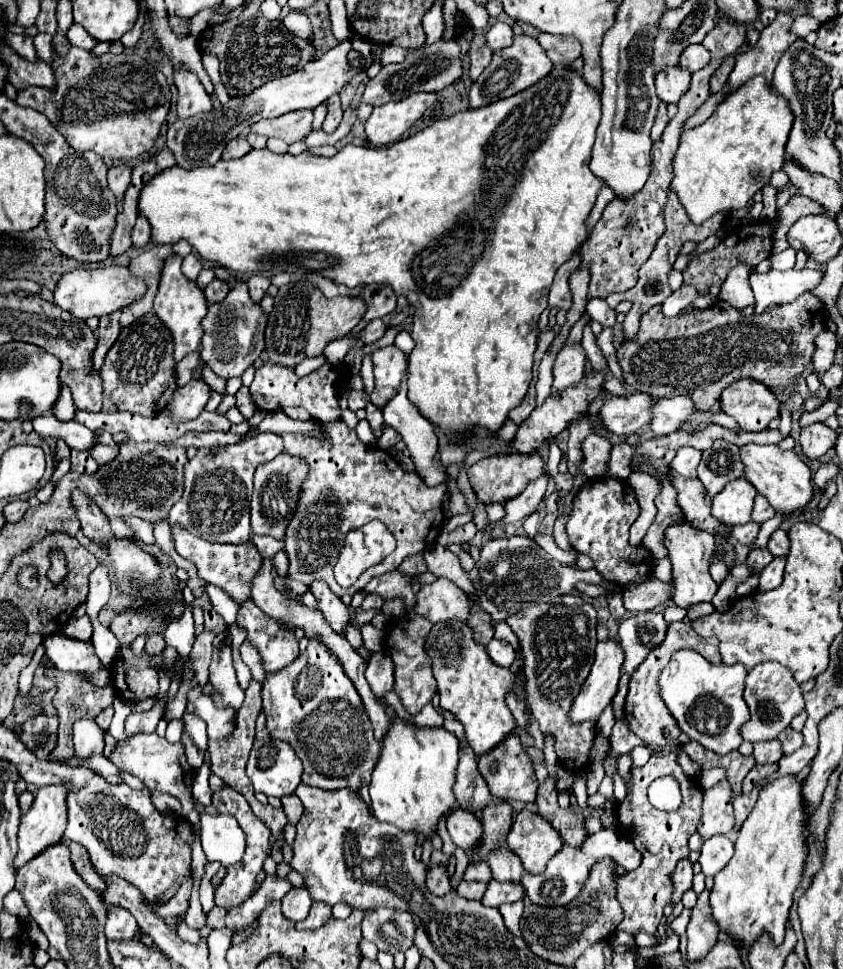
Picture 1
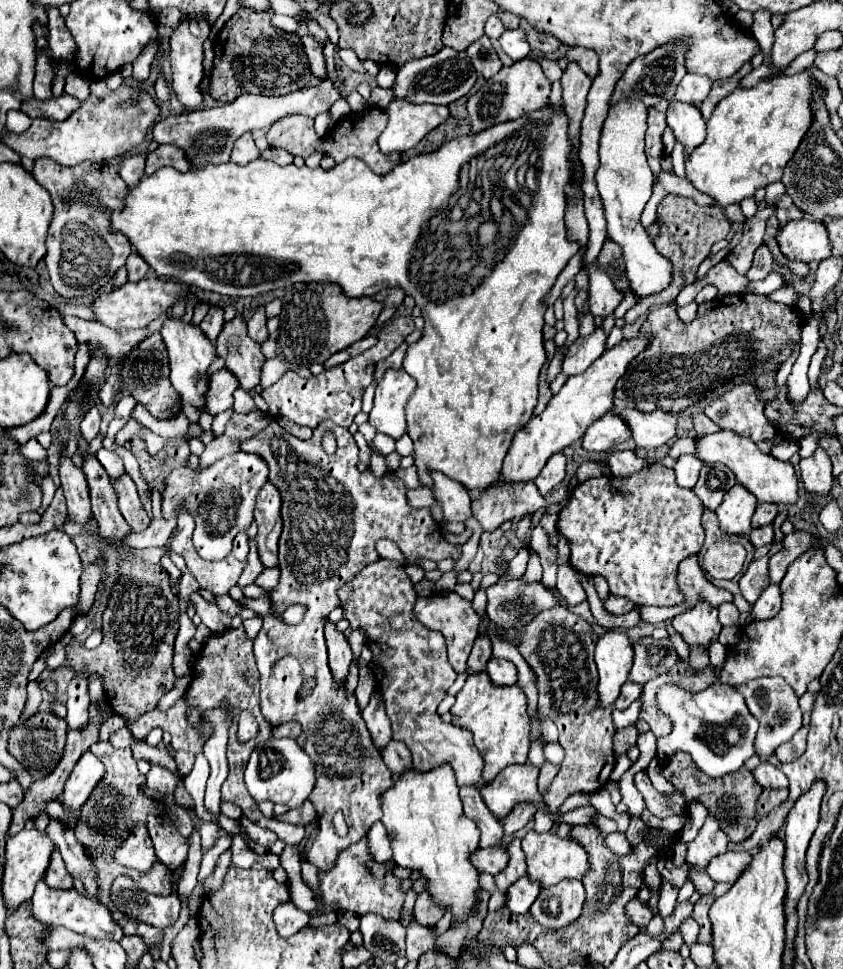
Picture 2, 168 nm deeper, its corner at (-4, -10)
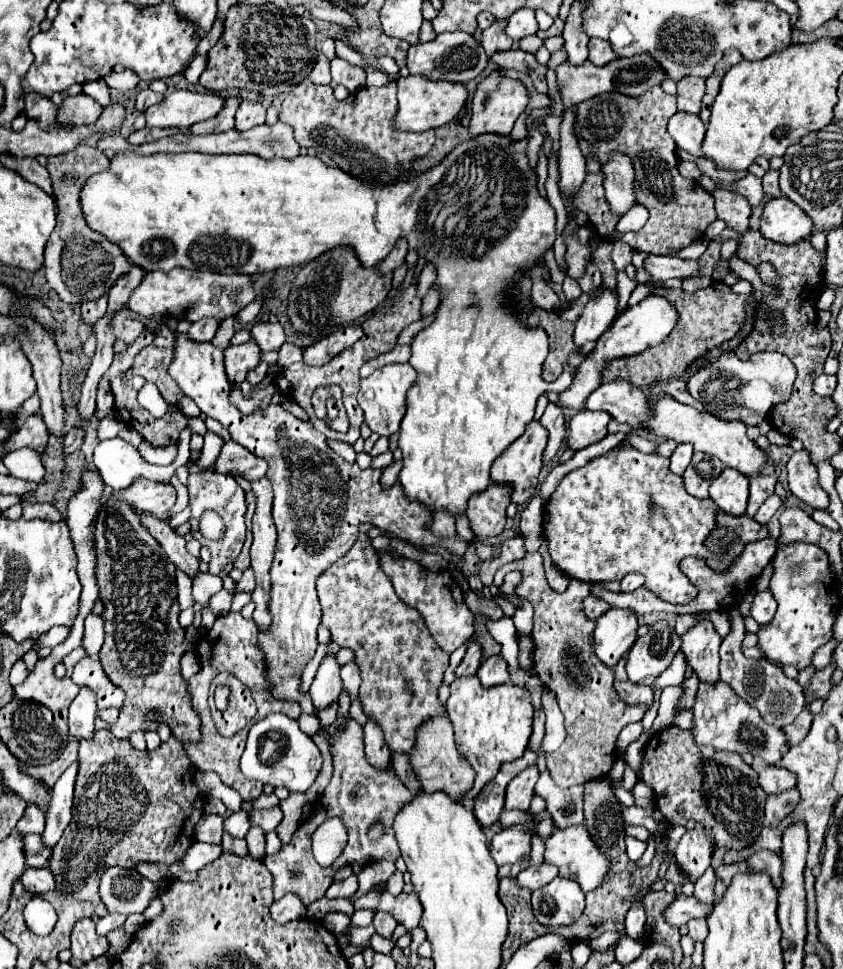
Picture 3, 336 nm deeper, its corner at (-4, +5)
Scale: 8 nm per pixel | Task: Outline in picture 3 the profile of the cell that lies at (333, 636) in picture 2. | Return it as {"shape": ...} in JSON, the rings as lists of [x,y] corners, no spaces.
{"shape":[[[328,655],[320,667],[318,673],[314,677],[314,683],[310,687],[310,697],[312,703],[316,707],[316,713],[330,707],[332,703],[336,703],[340,699],[342,693],[342,681],[340,681],[340,665],[336,663],[334,655]]]}

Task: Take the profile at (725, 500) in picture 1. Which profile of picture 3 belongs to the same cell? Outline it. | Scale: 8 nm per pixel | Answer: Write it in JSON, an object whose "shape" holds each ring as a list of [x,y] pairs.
{"shape":[[[726,467],[710,485],[710,499],[728,515],[744,515],[748,503],[748,477]]]}

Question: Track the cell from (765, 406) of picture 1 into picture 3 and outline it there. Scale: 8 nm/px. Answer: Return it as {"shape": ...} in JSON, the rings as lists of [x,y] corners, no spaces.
{"shape":[[[724,353],[716,361],[706,363],[700,371],[690,375],[686,387],[690,395],[704,405],[704,409],[726,421],[742,421],[744,425],[758,425],[768,411],[788,401],[792,383],[796,379],[794,365],[782,353],[754,353],[748,361],[740,361],[734,353]]]}

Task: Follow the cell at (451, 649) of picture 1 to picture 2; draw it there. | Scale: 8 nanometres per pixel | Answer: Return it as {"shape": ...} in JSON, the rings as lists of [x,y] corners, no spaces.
{"shape":[[[488,672],[468,674],[464,688],[456,694],[456,702],[452,706],[452,724],[460,728],[468,728],[474,734],[474,744],[484,758],[482,780],[494,780],[494,776],[510,766],[528,762],[530,750],[530,718],[526,712],[526,694],[518,684],[498,688],[490,684]]]}

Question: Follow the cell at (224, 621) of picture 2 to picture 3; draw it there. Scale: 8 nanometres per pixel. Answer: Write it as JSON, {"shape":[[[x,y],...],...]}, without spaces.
{"shape":[[[178,571],[178,573],[176,573],[176,585],[178,585],[180,611],[192,607],[192,605],[194,605],[194,599],[192,599],[192,581],[190,581],[182,571]]]}

